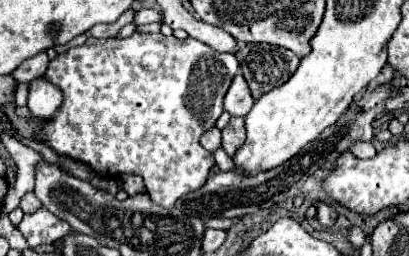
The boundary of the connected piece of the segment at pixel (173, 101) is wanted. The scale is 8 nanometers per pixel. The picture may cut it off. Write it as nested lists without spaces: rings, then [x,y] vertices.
[[[134,33],[126,39],[94,39],[90,37],[82,47],[74,47],[74,49],[68,49],[66,53],[60,53],[56,59],[50,61],[44,77],[56,85],[60,91],[62,91],[62,105],[56,109],[56,113],[44,121],[44,125],[40,129],[34,131],[34,139],[40,141],[40,143],[46,143],[48,147],[52,147],[56,153],[60,155],[66,155],[66,157],[72,157],[76,161],[82,161],[86,165],[90,165],[98,175],[102,177],[120,177],[120,175],[140,175],[146,183],[146,189],[152,197],[154,203],[158,203],[160,207],[166,207],[166,209],[172,209],[176,205],[176,201],[182,197],[182,195],[188,195],[192,191],[198,191],[200,187],[204,187],[206,179],[208,179],[208,173],[214,165],[214,157],[210,151],[206,151],[202,145],[200,145],[200,135],[208,129],[212,129],[218,121],[218,117],[222,115],[222,99],[236,75],[236,69],[238,69],[238,59],[236,55],[230,55],[230,53],[218,53],[214,51],[212,47],[188,37],[184,41],[176,39],[176,37],[156,37],[156,35],[150,35],[150,33]]]

